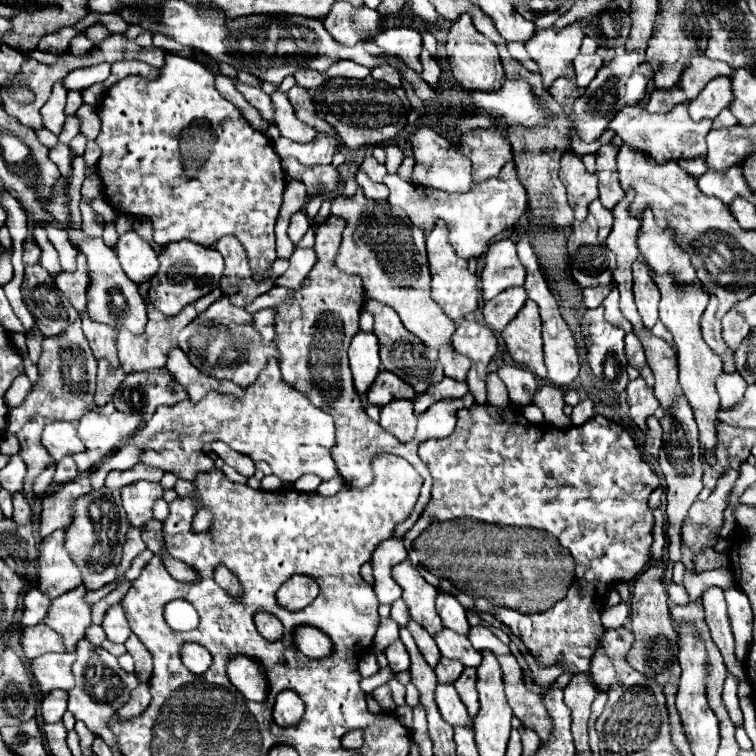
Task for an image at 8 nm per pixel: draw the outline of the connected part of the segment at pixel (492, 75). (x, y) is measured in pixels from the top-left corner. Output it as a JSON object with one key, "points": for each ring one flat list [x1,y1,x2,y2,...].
{"points":[[469,14,459,16,449,30,447,38,447,60,453,72,453,78,459,82,459,86,467,92,497,92,505,80,503,66,499,62,497,48,491,40,487,40,477,28,473,26,473,20]]}

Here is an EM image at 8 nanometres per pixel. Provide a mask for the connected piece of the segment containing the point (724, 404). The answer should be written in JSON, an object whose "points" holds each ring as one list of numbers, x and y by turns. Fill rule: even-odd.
{"points":[[739,372,733,374,723,374,717,380,717,392,721,398,721,408,729,410,735,406,735,402,739,402,743,398,743,392,747,388,747,382,741,378]]}

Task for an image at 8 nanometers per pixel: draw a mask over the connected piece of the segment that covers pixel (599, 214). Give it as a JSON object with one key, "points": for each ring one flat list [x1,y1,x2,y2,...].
{"points":[[593,200,593,202,589,204,589,212,597,218,597,224,599,224,599,240,605,242,607,234,611,232,611,226,613,226,611,210,607,210,599,200]]}

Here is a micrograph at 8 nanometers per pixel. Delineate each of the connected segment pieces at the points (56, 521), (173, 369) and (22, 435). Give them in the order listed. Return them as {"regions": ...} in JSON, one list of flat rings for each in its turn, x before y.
{"regions":[[[87,474,79,476,77,480,63,484,55,492,47,494,43,500,41,510,41,536,49,536,57,528,67,528,73,520,73,502,79,496,85,496,91,492,91,478]],[[175,348,169,352,169,360,167,360,167,366,165,366,173,376,175,380,185,388,185,392,189,394,189,400,193,402,199,402,201,398,207,396,207,392,221,392,221,394,229,394,229,396,235,396,235,398,241,398,245,394,245,390,229,380,213,380,205,374,201,374,187,358,185,354]],[[33,418,19,434,19,442,21,442,21,452,19,456,23,458,23,462,27,464,27,476,25,476,25,486,23,492,29,494,33,488,35,478,53,462,49,452,45,452,45,448,41,446,41,432,43,432,45,420,43,418]]]}

